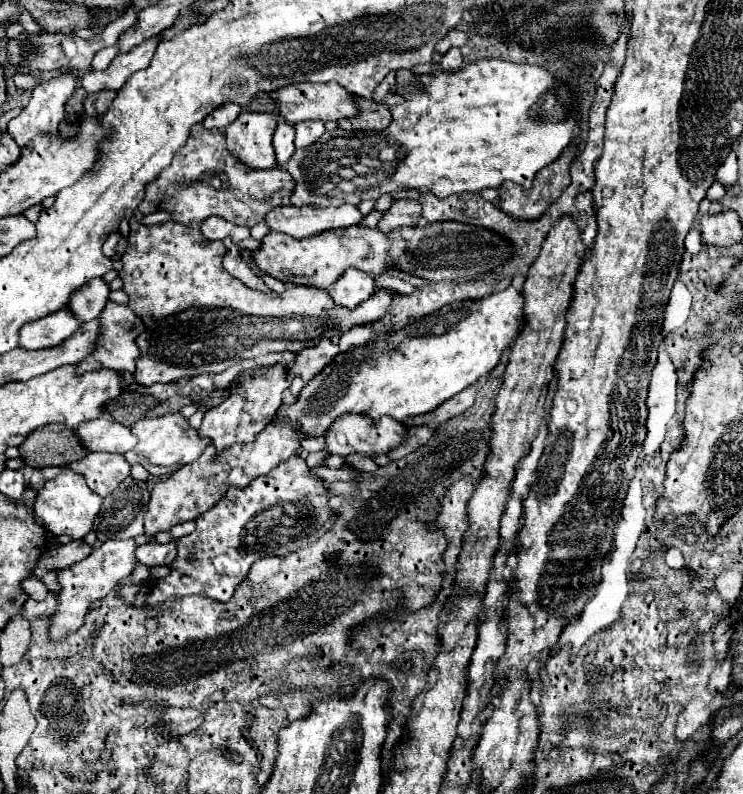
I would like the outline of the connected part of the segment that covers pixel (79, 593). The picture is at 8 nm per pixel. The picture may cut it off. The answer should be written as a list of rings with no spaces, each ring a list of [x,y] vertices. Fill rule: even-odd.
[[[132,538],[130,540],[106,540],[100,548],[94,548],[92,554],[88,558],[84,558],[82,562],[76,562],[70,568],[58,570],[58,584],[60,584],[60,592],[56,594],[58,606],[54,608],[52,624],[50,624],[50,638],[54,642],[60,642],[66,636],[74,634],[84,624],[88,606],[94,600],[104,598],[110,590],[114,590],[118,586],[118,582],[122,578],[132,574],[132,570],[136,566],[134,550],[136,550],[136,544]]]

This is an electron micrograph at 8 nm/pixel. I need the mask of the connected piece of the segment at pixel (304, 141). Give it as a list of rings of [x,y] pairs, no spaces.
[[[320,120],[296,122],[294,130],[296,130],[296,148],[304,148],[308,144],[314,144],[324,134],[324,122]]]

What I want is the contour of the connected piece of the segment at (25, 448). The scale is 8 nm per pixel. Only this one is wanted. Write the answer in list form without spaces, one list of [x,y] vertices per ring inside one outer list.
[[[64,424],[36,428],[36,432],[32,432],[24,444],[20,444],[20,458],[32,468],[66,466],[88,454],[90,452],[82,446],[74,430],[64,428]]]

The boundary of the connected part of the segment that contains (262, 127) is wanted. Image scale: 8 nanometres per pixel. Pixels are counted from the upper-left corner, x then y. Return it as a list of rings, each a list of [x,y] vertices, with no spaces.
[[[242,112],[236,122],[224,130],[226,146],[242,164],[250,168],[274,168],[276,156],[272,134],[278,124],[278,114]]]

